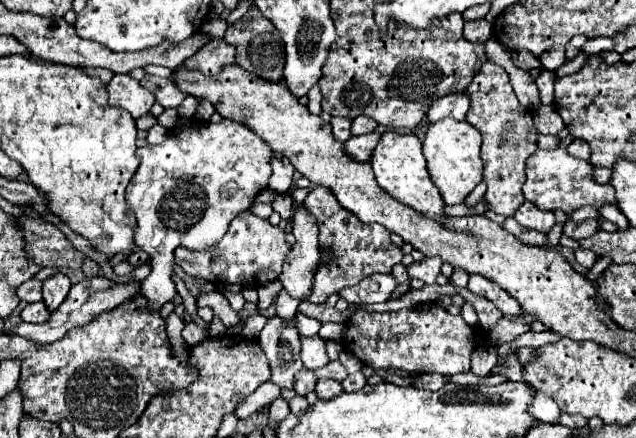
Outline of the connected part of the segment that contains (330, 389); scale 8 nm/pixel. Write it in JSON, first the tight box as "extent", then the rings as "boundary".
{"extent":[315,379,343,401],"boundary":[[[319,379],[317,385],[315,385],[315,393],[319,399],[327,401],[329,397],[335,397],[337,393],[343,393],[341,389],[341,383],[339,381],[333,381],[333,379]]]}

